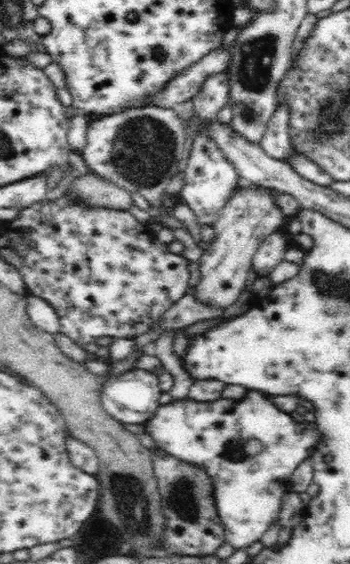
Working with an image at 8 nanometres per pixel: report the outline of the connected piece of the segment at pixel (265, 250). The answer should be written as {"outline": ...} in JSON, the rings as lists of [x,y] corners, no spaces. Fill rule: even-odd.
{"outline":[[[285,226],[279,228],[274,233],[270,233],[253,255],[251,267],[257,276],[269,276],[272,269],[284,261],[284,253],[288,249],[288,234]]]}

